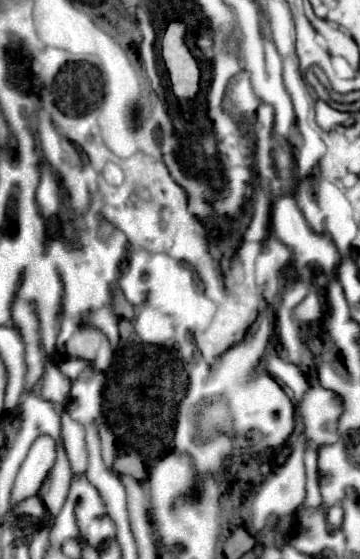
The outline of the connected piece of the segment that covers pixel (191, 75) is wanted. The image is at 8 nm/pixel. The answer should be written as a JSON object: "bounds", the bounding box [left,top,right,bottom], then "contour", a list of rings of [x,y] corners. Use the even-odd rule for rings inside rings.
{"bounds":[163,22,199,104],"contour":[[[171,22],[163,34],[163,60],[171,78],[173,94],[181,100],[181,104],[187,104],[189,98],[195,98],[199,90],[199,66],[197,60],[189,54],[185,42],[185,24],[183,22]]]}

